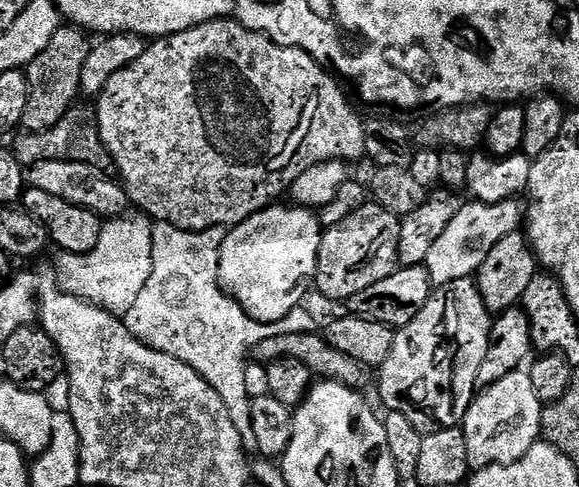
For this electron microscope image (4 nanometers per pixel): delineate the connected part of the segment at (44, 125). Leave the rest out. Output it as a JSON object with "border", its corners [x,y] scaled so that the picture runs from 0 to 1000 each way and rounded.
{"border":[[[123,49],[105,51],[100,66],[93,66],[93,82],[86,82],[86,90],[79,99],[79,107],[73,107],[47,138],[45,158],[52,179],[52,199],[45,222],[41,224],[41,248],[38,253],[43,269],[83,267],[93,255],[100,255],[100,246],[107,246],[107,238],[126,232],[131,199],[140,199],[142,187],[142,144],[149,140],[149,123],[155,115],[162,86],[157,76],[138,55]]]}

